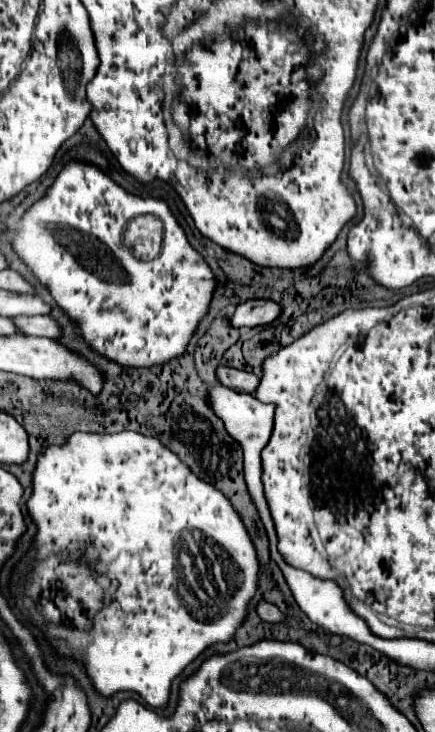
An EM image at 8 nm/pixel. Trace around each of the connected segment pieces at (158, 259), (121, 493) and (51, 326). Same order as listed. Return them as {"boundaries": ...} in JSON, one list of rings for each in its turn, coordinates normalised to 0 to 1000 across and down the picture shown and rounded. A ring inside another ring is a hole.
{"boundaries":[[[[179,220],[156,223],[110,258],[106,269],[60,288],[51,313],[32,324],[32,340],[74,367],[83,381],[115,395],[129,417],[184,444],[189,460],[211,469],[221,480],[285,501],[349,501],[423,482],[446,449],[478,425],[492,398],[469,395],[469,384],[487,376],[483,365],[437,337],[418,310],[400,302],[400,294],[377,275],[299,266],[225,228]],[[336,291],[377,305],[372,343],[345,357],[308,351],[285,332],[294,302]]],[[[280,589],[280,592],[262,592],[262,594],[225,594],[225,592],[170,592],[152,608],[143,611],[110,611],[97,622],[87,622],[87,635],[83,635],[83,643],[78,643],[78,660],[74,660],[74,679],[64,682],[64,698],[69,698],[69,706],[83,712],[85,730],[76,740],[76,751],[71,760],[62,760],[53,764],[53,770],[44,769],[41,775],[30,783],[25,791],[25,807],[23,814],[28,824],[39,835],[39,839],[53,847],[53,839],[64,840],[69,835],[83,832],[83,825],[55,814],[55,805],[48,799],[48,791],[57,781],[92,766],[103,764],[115,757],[129,757],[145,761],[120,761],[120,764],[143,764],[138,775],[133,775],[133,783],[138,783],[138,796],[129,802],[129,788],[120,788],[120,777],[92,777],[87,780],[74,780],[69,783],[69,799],[60,805],[60,813],[74,816],[74,818],[92,818],[92,840],[101,846],[124,846],[124,848],[145,847],[140,851],[152,851],[152,863],[136,862],[133,858],[122,855],[113,857],[113,861],[103,862],[106,873],[117,874],[124,878],[124,892],[133,899],[168,898],[189,906],[198,906],[198,917],[202,922],[216,925],[216,936],[225,939],[225,944],[234,949],[257,949],[267,944],[313,944],[345,966],[382,966],[386,960],[386,947],[391,947],[391,936],[400,930],[405,922],[414,922],[423,917],[428,908],[437,908],[478,881],[487,878],[501,878],[501,876],[529,876],[538,862],[556,854],[561,843],[566,843],[566,829],[579,818],[579,813],[589,810],[589,783],[593,783],[593,766],[589,766],[589,750],[579,745],[579,736],[570,734],[570,725],[561,723],[561,714],[552,714],[552,706],[543,706],[543,698],[533,695],[533,687],[501,671],[492,668],[487,663],[460,657],[451,649],[441,649],[441,643],[418,633],[409,630],[409,624],[377,608],[368,608],[368,602],[359,602],[354,597],[331,597],[322,592],[308,592],[308,589]],[[221,788],[239,788],[248,794],[257,794],[269,799],[269,803],[241,821],[239,831],[225,836],[211,846],[211,861],[207,865],[182,863],[172,858],[156,857],[166,847],[166,843],[175,843],[175,832],[184,832],[184,837],[193,843],[211,843],[234,821],[239,821],[239,802],[221,794]],[[83,805],[101,805],[101,810],[110,810],[110,805],[120,805],[120,816],[92,816],[92,810],[83,810]],[[138,810],[152,813],[152,818],[143,818],[138,824]]],[[[41,433],[32,439],[60,458],[92,458],[120,463],[143,460],[143,447],[115,433]]]]}

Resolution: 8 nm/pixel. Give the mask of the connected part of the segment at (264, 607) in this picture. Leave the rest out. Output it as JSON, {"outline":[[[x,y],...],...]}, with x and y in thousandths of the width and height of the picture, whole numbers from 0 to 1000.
{"outline":[[[598,821],[598,824],[589,827],[589,837],[598,840],[598,846],[621,848],[621,851],[639,851],[639,848],[653,846],[653,840],[644,837],[644,832],[634,832],[634,827],[611,824],[611,821]]]}

